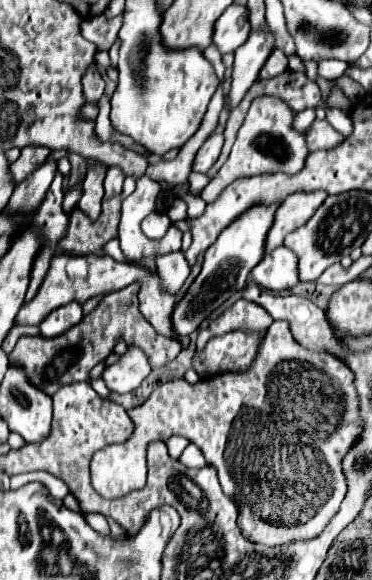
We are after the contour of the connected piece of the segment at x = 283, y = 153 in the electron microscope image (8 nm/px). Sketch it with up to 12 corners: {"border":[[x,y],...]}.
{"border":[[257,97],[229,159],[203,189],[215,201],[235,179],[299,173],[309,155],[293,111]]}

